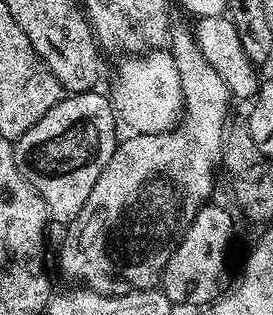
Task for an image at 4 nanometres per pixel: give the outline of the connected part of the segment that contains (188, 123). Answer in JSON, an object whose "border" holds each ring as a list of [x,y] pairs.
{"border":[[[189,31],[176,32],[169,37],[168,51],[174,59],[176,74],[180,74],[182,87],[182,115],[178,123],[168,132],[127,135],[127,140],[115,147],[112,158],[108,158],[108,166],[104,166],[100,178],[96,178],[96,186],[92,186],[92,194],[88,194],[88,202],[84,202],[76,219],[69,221],[67,228],[70,229],[58,252],[63,274],[102,296],[153,289],[162,279],[172,241],[180,232],[178,208],[193,214],[213,197],[210,195],[214,192],[214,176],[210,167],[224,156],[222,141],[228,131],[226,119],[230,116],[232,97],[228,86],[224,86],[224,78],[220,78],[220,74],[208,66],[204,54],[200,54],[193,35]]]}

